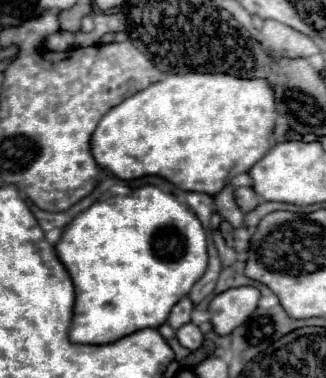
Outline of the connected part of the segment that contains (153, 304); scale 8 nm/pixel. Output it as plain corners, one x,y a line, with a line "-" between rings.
152,184
140,186
128,196
94,202
66,226
54,248
76,290
74,318
68,332
70,342
76,344
108,344
136,330
162,326
172,306
200,280
208,262
206,234
196,214
170,192
162,192

